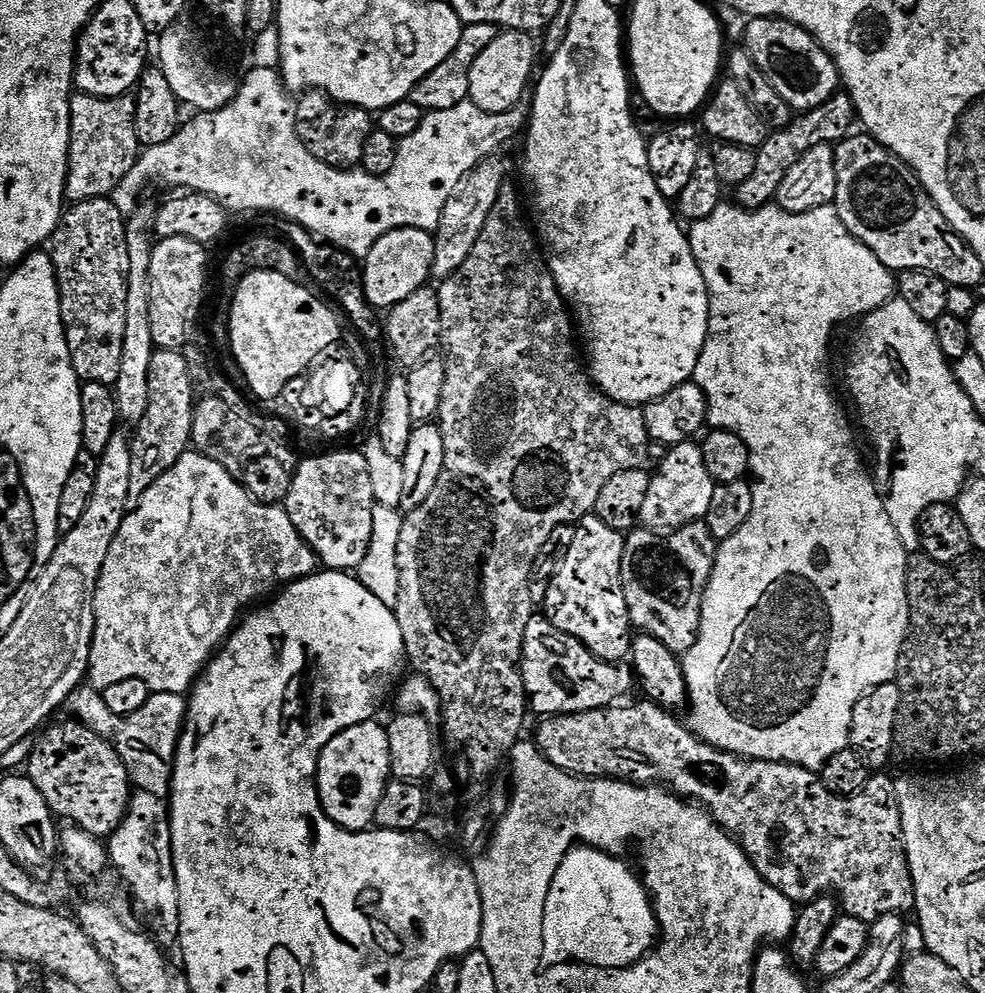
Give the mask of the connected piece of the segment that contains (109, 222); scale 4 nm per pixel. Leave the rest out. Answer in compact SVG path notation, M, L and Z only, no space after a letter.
M108 198L73 203L52 232L50 255L60 286L64 333L76 375L84 382L112 386L119 376L126 329L127 232L126 217Z

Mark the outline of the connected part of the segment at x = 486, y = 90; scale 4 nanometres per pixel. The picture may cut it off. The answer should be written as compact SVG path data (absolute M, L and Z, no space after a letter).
M504 30L497 34L494 42L490 42L490 46L486 46L486 50L474 58L474 66L470 70L468 100L487 112L505 112L525 99L524 91L527 88L529 91L533 79L532 40L533 37L526 32Z

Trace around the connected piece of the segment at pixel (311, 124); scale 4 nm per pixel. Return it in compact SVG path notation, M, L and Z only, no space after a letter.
M309 90L299 97L296 105L296 133L314 158L332 168L352 170L362 158L362 146L374 131L374 116L366 108L337 104L324 92Z

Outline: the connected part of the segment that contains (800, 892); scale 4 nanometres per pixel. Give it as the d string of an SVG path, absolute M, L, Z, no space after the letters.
M644 698L641 699L641 704L626 704L628 702L621 703L619 706L611 706L602 709L592 709L586 710L584 713L570 713L568 715L555 715L550 716L539 721L540 725L536 728L536 737L534 737L534 743L546 759L552 763L552 766L559 771L569 772L572 776L583 776L585 778L607 778L610 780L627 780L629 784L642 784L645 786L656 786L656 785L664 785L670 786L671 791L675 793L675 795L683 798L688 802L695 802L699 807L705 809L709 816L712 817L713 820L716 821L717 824L720 825L721 828L724 829L725 832L731 834L738 841L741 848L743 848L744 852L748 856L749 860L752 861L752 865L754 866L754 870L758 870L758 874L764 877L764 880L770 885L774 886L774 890L778 890L782 895L785 896L788 900L791 900L793 904L797 906L805 906L811 903L812 900L818 899L820 896L832 893L835 896L835 899L838 901L839 907L842 909L843 915L853 916L855 920L862 920L865 924L871 926L874 921L878 918L882 918L883 916L890 916L893 914L904 914L904 911L911 909L913 905L916 903L916 890L912 886L912 875L910 874L910 870L908 869L908 861L904 859L904 849L902 847L902 840L900 835L900 807L898 806L898 802L896 801L894 795L894 780L893 777L888 776L880 776L884 774L876 774L869 779L867 786L865 786L861 792L858 794L854 794L853 796L835 796L834 794L830 794L830 790L826 790L824 788L824 783L820 781L819 775L815 771L809 770L807 768L803 768L802 766L798 766L797 764L783 764L782 762L778 762L777 760L745 760L742 756L735 756L732 752L725 752L722 748L715 748L714 745L709 744L706 740L701 740L699 736L696 735L695 731L691 727L683 728L682 725L679 724L678 721L675 720L673 713L671 711L665 710L660 707L658 704L652 703L651 700Z

